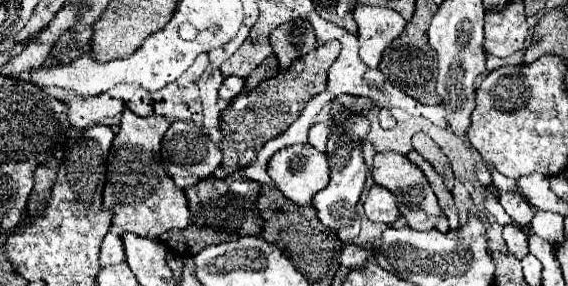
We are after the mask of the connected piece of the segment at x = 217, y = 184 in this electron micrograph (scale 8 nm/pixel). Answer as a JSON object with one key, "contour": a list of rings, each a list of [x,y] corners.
{"contour":[[[238,171],[224,179],[216,179],[216,177],[202,179],[202,183],[196,183],[184,189],[184,195],[188,199],[188,207],[192,213],[190,227],[176,231],[176,233],[160,235],[158,239],[170,249],[174,257],[182,257],[182,255],[194,257],[198,255],[198,251],[206,249],[208,245],[234,241],[246,235],[260,235],[262,219],[254,207],[258,191],[260,191],[260,185],[254,183],[252,179],[246,179]]]}

